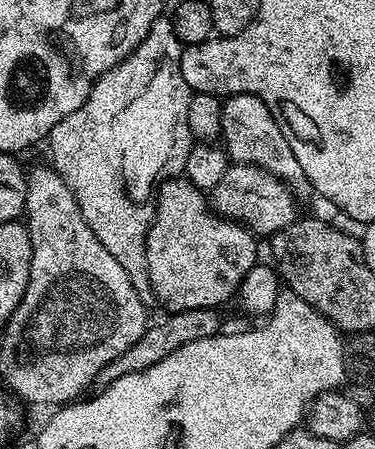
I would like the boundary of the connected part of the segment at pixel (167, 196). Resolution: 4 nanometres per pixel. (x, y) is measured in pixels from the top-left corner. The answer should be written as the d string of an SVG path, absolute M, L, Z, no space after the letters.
M175 178L165 181L159 188L159 196L156 197L156 213L152 219L152 225L146 238L146 266L148 267L148 280L152 284L152 295L157 301L161 300L165 304L168 312L181 312L182 310L194 310L195 308L219 309L219 304L224 304L228 299L235 297L240 290L240 284L246 278L247 272L258 264L256 258L257 237L249 228L243 224L236 224L224 216L217 216L212 211L212 205L209 197L201 192L198 186L194 186L187 178Z

